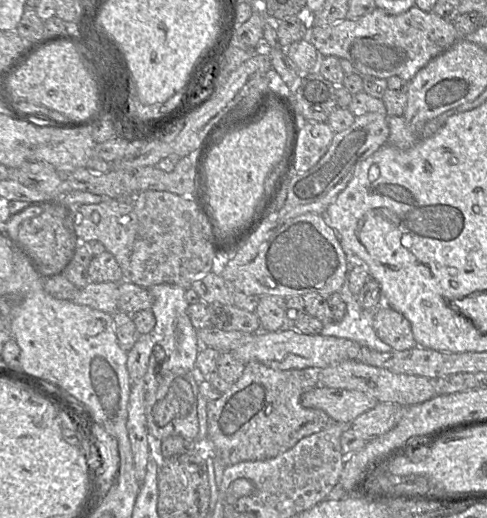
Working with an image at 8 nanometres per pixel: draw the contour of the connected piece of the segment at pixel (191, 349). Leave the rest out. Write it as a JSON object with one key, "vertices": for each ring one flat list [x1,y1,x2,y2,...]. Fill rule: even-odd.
{"vertices":[[158,284,146,289,154,298,151,311,156,322,151,332,155,339,155,346,143,380,146,392,154,393,168,373,195,372,196,359,202,346,197,338,197,330,187,315,189,304,185,298,186,289,176,284]]}

